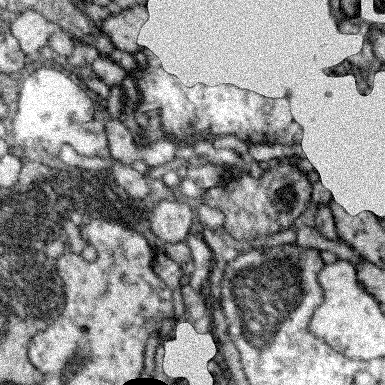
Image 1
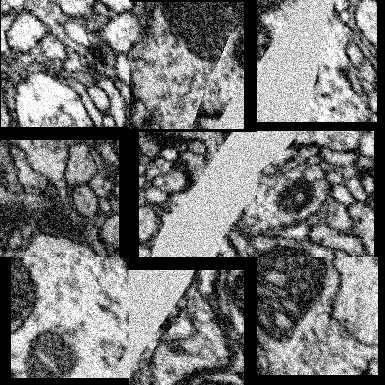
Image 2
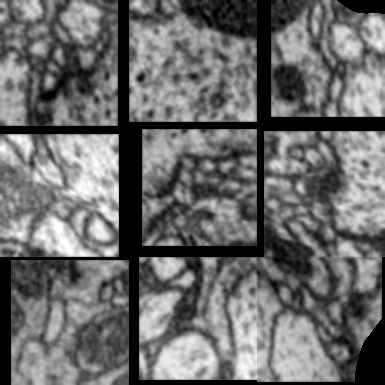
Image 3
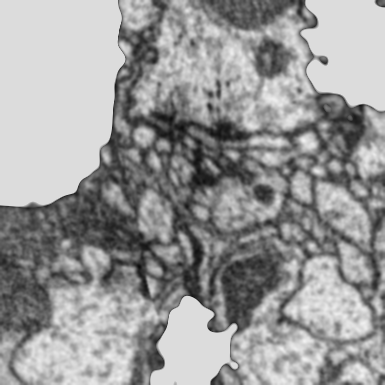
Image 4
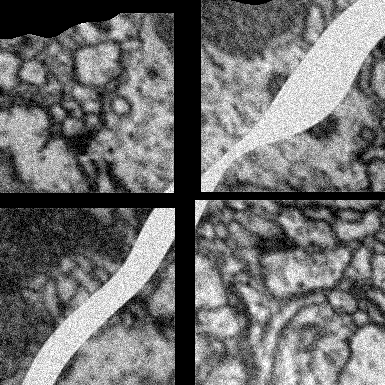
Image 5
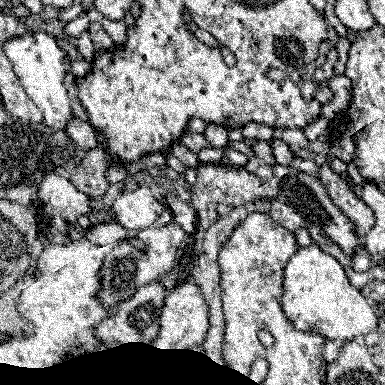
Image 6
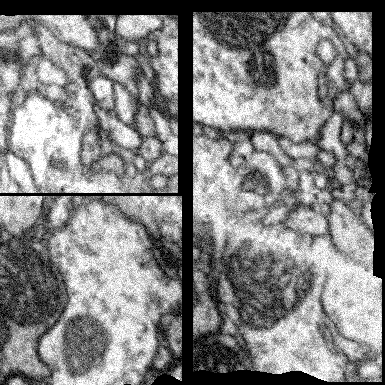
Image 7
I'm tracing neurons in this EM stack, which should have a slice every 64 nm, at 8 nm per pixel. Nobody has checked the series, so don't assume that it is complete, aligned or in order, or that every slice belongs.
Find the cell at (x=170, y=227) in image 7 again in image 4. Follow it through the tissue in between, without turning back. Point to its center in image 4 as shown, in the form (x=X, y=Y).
(x=171, y=255)

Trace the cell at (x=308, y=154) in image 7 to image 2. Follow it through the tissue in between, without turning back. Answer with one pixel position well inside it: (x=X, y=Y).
(x=335, y=158)

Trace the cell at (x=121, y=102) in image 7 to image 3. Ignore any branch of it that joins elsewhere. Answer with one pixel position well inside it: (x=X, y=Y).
(x=88, y=58)

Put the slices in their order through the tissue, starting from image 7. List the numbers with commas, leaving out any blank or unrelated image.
7, 2, 1, 4, 5, 6, 3

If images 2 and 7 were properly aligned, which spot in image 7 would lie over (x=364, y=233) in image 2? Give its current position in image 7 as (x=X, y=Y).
(x=324, y=218)

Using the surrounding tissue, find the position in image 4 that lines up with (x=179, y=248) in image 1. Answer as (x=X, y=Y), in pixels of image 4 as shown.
(x=168, y=244)

